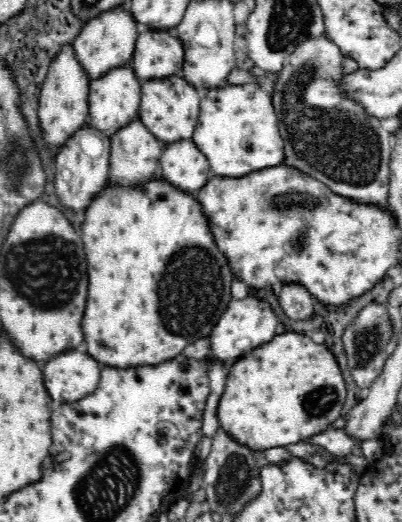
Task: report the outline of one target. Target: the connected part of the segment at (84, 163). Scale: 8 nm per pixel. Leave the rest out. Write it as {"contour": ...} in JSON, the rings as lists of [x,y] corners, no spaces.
{"contour":[[[85,127],[83,131],[67,143],[66,147],[55,157],[54,192],[59,197],[61,207],[73,213],[85,213],[93,199],[105,189],[108,181],[110,161],[110,140],[99,132]]]}

